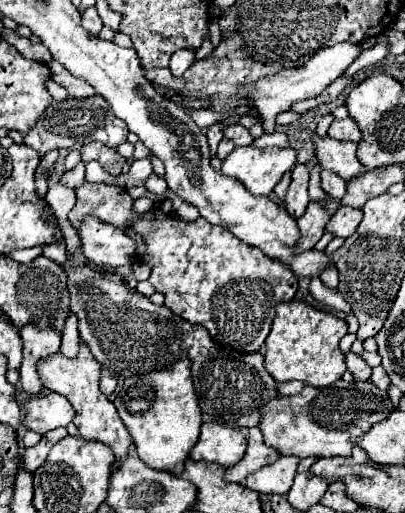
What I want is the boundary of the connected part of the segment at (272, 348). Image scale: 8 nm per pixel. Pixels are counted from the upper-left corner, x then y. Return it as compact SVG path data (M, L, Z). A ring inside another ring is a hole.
M295 300L285 302L285 304L277 304L277 314L275 314L275 320L271 324L271 332L269 332L265 346L263 346L265 368L277 382L301 380L301 382L311 384L315 388L329 386L329 384L337 382L343 376L343 372L347 370L347 366L343 364L343 352L339 350L339 340L345 334L347 334L347 322L335 314L321 312L305 302L295 302Z

